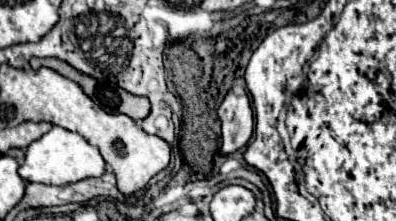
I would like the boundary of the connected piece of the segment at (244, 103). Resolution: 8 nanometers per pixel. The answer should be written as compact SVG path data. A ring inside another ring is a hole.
M228 91L222 105L218 107L218 117L222 121L222 155L230 155L242 149L254 131L254 113L246 93Z

